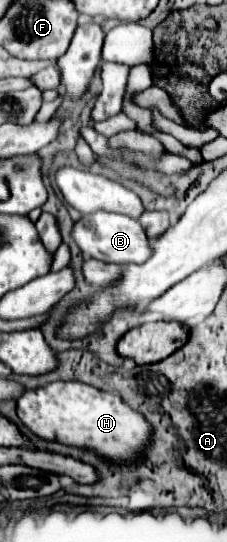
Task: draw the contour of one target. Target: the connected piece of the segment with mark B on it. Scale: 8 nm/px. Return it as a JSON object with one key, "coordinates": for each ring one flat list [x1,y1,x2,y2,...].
{"coordinates":[[104,210,84,214,80,222,74,222,70,236,78,244,84,256,104,260,104,262,116,262,120,266,130,262,142,264,144,260,148,260,148,254,152,254,148,248,148,238,138,220,132,220,122,214,110,214]]}

